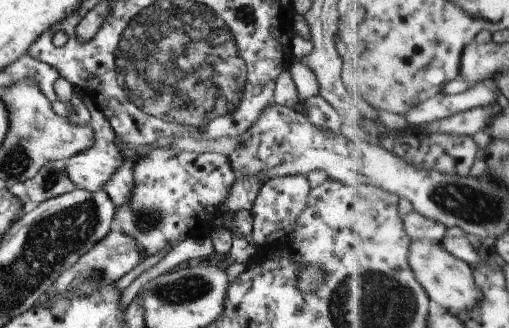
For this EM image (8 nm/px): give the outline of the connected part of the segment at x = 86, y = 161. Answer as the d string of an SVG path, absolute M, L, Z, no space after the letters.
M86 96L82 99L82 104L87 106L88 112L91 114L89 125L94 130L94 144L90 148L84 149L84 152L78 152L72 158L68 158L66 160L66 170L76 187L88 190L88 192L96 192L96 190L104 188L104 184L110 180L110 176L120 168L124 157L114 144L115 133L104 114Z

